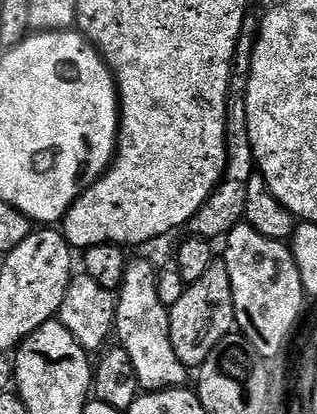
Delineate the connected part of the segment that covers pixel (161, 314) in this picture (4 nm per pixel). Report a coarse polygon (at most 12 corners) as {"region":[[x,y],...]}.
{"region":[[125,268],[115,335],[138,388],[186,386],[158,268]]}

